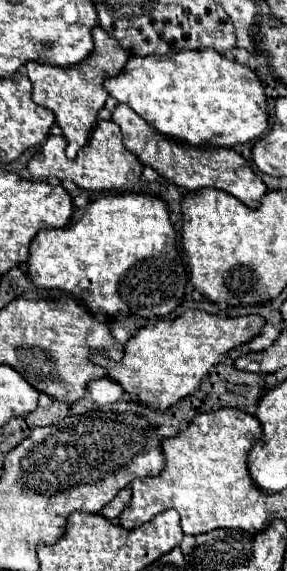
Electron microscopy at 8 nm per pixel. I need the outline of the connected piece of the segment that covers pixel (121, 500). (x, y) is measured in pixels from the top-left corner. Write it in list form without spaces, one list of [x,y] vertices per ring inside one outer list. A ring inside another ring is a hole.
[[[123,488],[123,492],[119,492],[119,496],[115,496],[115,500],[111,500],[103,510],[101,510],[101,516],[107,518],[107,520],[117,520],[117,516],[125,510],[125,506],[129,504],[131,500],[131,488]]]

